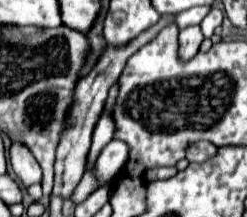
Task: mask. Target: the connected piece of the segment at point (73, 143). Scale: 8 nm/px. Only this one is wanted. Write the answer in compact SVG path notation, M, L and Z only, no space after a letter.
M162 17L162 21L158 21L158 25L154 29L148 29L146 33L142 33L142 37L130 41L130 45L122 45L120 49L114 49L114 47L108 47L104 51L104 55L100 57L100 61L96 63L96 67L84 77L78 81L78 89L74 93L74 105L70 109L70 113L74 113L74 117L70 117L70 129L66 129L66 133L62 133L62 141L56 149L56 181L54 181L54 189L52 189L52 195L60 195L64 201L72 197L76 185L80 183L84 171L86 171L86 157L88 157L88 151L90 151L90 143L92 143L92 129L104 109L104 101L106 101L106 93L110 89L110 85L120 77L128 57L132 53L136 53L142 45L146 45L164 25L172 23L172 17Z

